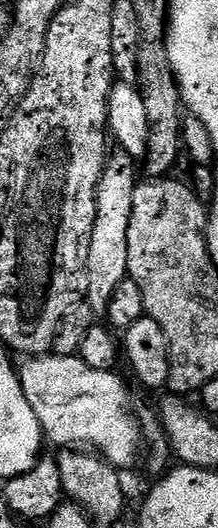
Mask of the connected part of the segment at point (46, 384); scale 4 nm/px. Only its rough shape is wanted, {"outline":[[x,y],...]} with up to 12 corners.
{"outline":[[32,356],[20,383],[43,437],[117,468],[142,458],[112,370]]}

